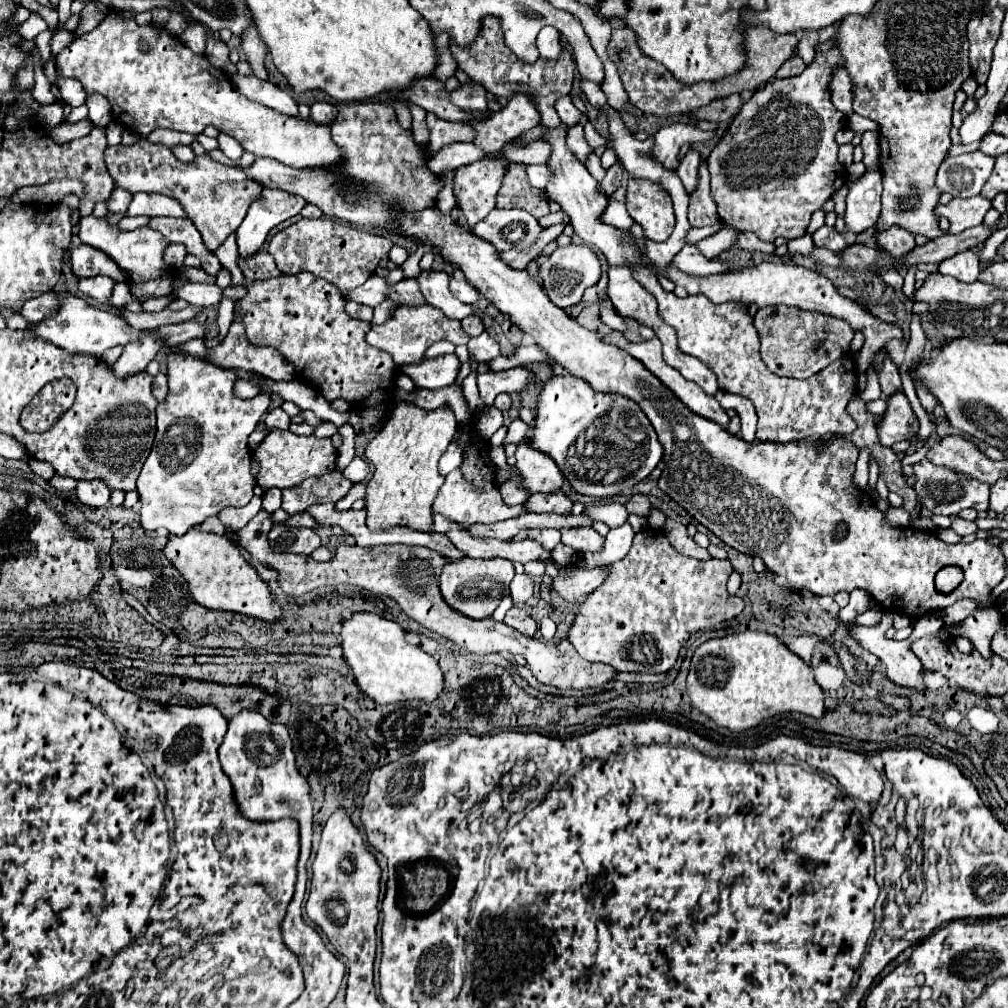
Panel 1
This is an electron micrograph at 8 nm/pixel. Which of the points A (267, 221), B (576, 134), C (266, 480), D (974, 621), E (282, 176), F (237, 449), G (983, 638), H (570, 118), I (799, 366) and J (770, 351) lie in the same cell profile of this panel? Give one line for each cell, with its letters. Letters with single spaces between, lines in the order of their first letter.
A
B
C
D G
E
F
H
I J

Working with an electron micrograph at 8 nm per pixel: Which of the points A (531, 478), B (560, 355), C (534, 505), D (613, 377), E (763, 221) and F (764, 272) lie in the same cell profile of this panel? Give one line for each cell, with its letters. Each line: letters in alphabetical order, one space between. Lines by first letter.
A
B D
C
E
F

